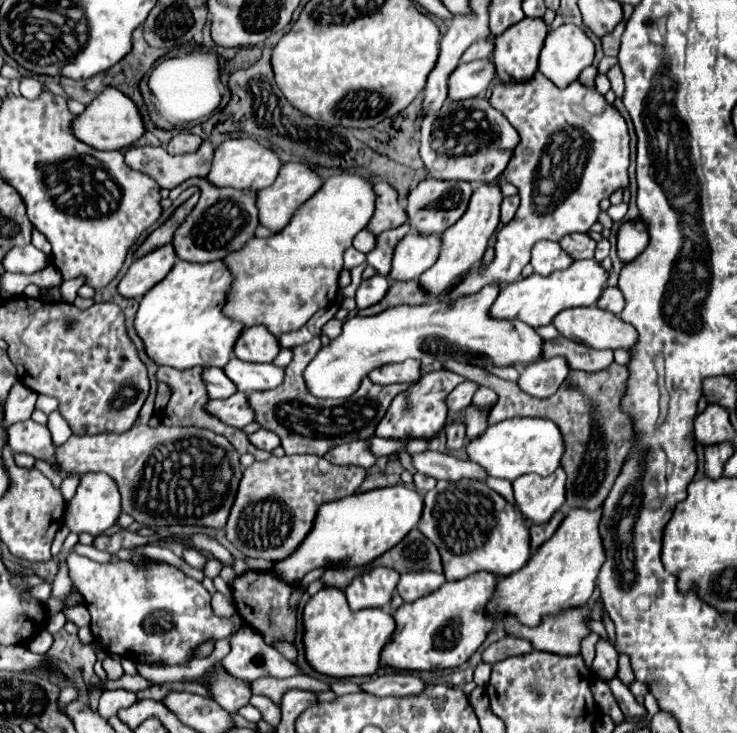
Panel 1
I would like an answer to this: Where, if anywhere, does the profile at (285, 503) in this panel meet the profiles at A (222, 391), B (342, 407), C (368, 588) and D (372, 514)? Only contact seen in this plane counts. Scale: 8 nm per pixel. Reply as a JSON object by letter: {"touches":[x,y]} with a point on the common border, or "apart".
{"A":"apart","B":{"touches":[304,454]},"C":"apart","D":{"touches":[313,524]}}

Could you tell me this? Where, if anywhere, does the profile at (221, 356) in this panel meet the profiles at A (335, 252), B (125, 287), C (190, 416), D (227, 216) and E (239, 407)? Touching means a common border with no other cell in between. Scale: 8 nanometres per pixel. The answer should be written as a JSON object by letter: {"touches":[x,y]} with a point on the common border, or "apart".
{"A":{"touches":[227,296]},"B":{"touches":[160,280]},"C":{"touches":[180,368]},"D":{"touches":[198,262]},"E":"apart"}

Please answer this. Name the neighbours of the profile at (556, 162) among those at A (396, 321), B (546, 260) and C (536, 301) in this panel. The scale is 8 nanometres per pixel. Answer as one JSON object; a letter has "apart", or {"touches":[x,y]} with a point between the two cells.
{"A":{"touches":[473,293]},"B":{"touches":[539,241]},"C":{"touches":[512,282]}}

